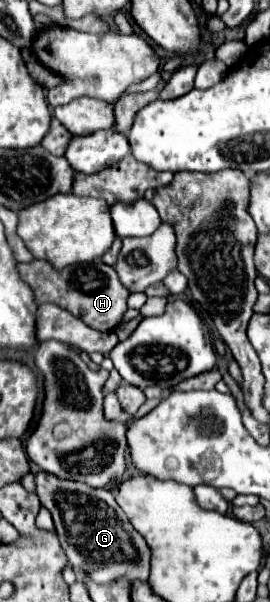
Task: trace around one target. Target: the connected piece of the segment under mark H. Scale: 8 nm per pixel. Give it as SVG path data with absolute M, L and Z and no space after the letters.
M36 259L32 263L20 263L18 271L20 277L32 287L38 303L58 303L62 309L70 311L96 331L114 331L122 323L124 313L128 311L126 301L130 297L130 291L120 283L114 267L108 267L106 263L102 263L102 259L70 265L60 271L56 271L48 261Z

